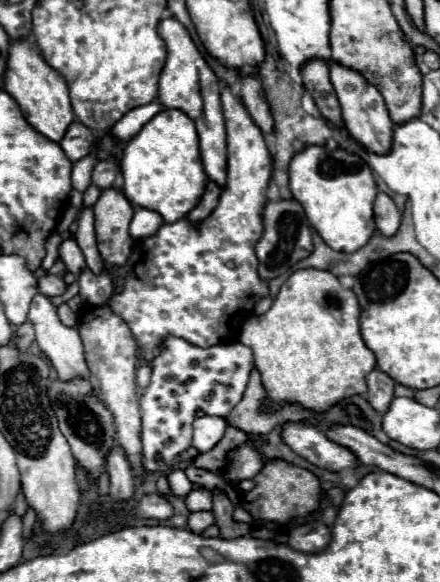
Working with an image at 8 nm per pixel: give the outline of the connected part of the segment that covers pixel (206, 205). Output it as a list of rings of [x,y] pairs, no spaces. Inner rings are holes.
[[[208,182],[208,186],[206,186],[206,192],[204,192],[204,196],[202,196],[202,200],[200,200],[200,204],[186,216],[194,226],[198,226],[206,216],[210,216],[210,212],[216,208],[216,204],[218,204],[218,198],[220,198],[220,188],[218,188],[218,184],[214,184],[214,182]]]

